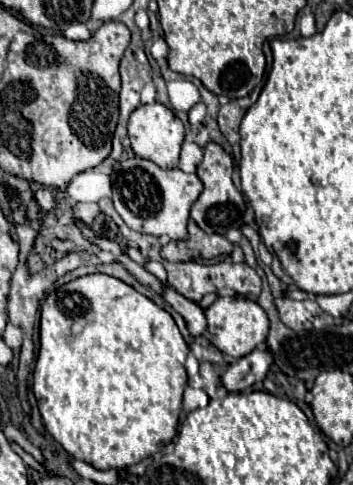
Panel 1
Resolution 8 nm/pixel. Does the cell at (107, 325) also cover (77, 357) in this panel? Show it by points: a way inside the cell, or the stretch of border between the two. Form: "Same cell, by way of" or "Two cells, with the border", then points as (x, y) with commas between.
Same cell, by way of (90, 334)

